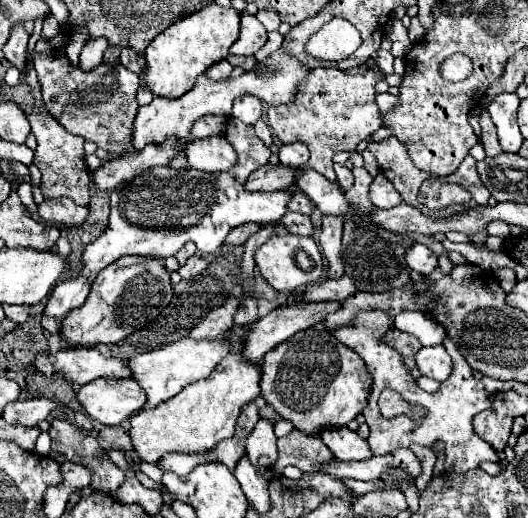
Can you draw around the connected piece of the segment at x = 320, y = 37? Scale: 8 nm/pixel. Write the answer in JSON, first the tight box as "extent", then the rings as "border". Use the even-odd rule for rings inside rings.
{"extent":[307,17,361,61],"border":[[[335,17],[325,23],[307,43],[307,53],[319,60],[328,60],[328,55],[335,55],[335,61],[347,59],[361,45],[359,31],[345,19]]]}

